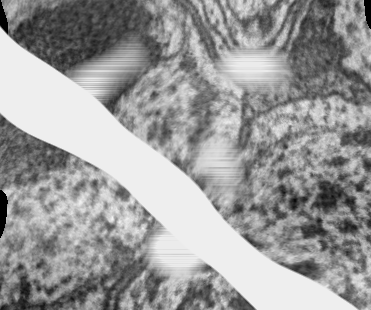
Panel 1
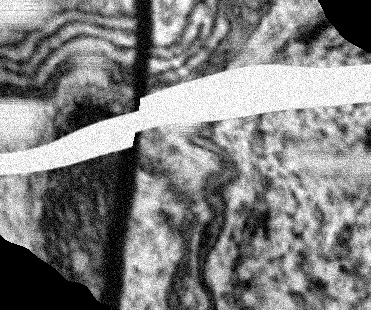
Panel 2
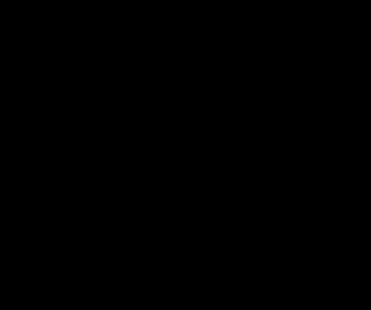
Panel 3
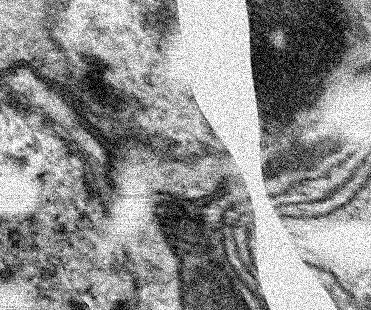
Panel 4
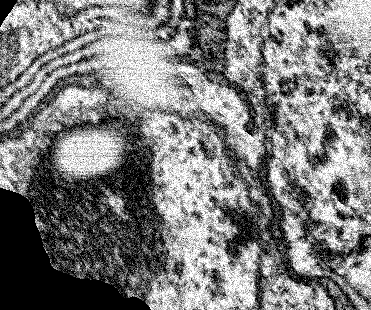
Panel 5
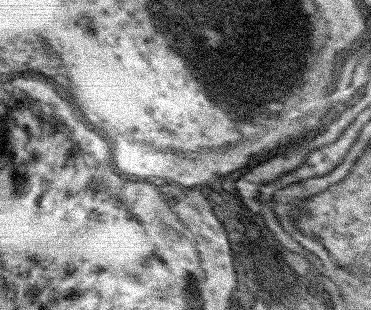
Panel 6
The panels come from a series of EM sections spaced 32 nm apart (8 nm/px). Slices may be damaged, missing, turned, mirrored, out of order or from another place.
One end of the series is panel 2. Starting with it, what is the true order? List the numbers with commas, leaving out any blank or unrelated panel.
2, 4, 5, 6, 1

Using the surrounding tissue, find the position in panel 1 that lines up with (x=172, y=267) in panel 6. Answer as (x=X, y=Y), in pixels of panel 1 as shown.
(x=343, y=153)

